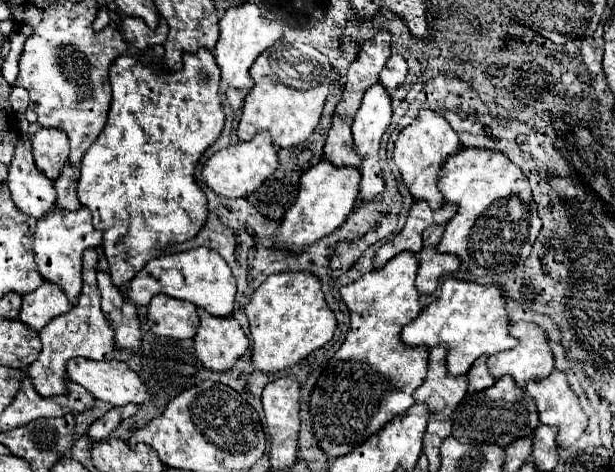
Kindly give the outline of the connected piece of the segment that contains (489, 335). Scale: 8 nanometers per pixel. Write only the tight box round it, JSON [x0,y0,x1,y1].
[403,277,517,375]

